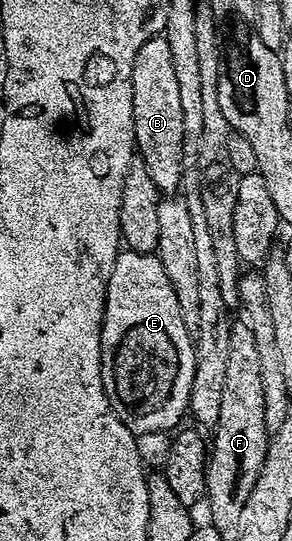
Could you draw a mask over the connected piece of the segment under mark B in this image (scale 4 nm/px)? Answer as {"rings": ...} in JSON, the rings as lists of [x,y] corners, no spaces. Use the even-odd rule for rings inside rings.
{"rings":[[[164,35],[143,42],[139,54],[135,54],[135,66],[131,70],[131,106],[135,118],[136,155],[147,166],[160,192],[176,193],[183,178],[183,106],[179,102],[179,81],[175,75],[175,61],[171,59],[171,46],[167,46]]]}

